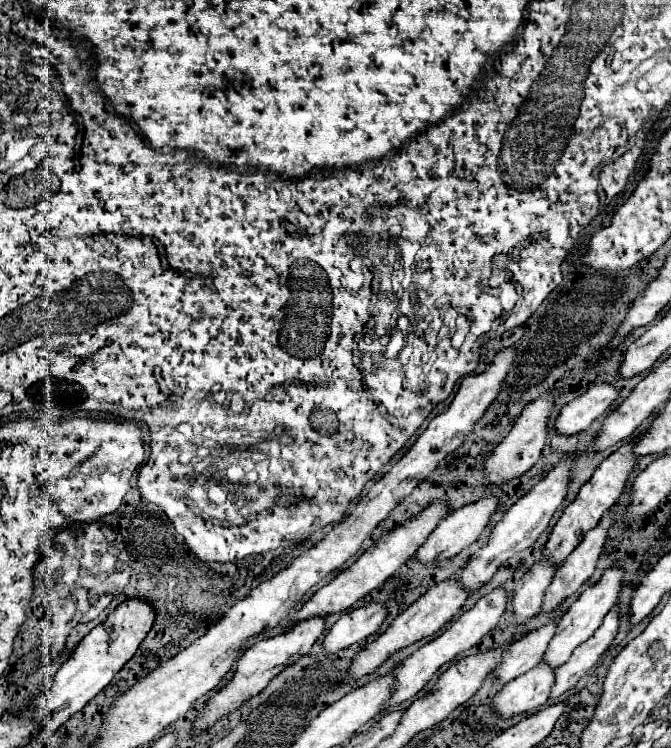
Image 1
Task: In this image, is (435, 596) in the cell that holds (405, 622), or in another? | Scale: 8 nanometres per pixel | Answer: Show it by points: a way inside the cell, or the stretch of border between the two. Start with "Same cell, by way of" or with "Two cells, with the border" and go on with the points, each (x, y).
Same cell, by way of (405, 618)

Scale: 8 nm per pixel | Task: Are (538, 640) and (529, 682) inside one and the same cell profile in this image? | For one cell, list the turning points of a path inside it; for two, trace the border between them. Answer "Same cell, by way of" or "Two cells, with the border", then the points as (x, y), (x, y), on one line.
Two cells, with the border (497, 692), (500, 692), (504, 685), (507, 685), (512, 679), (527, 673), (530, 669), (536, 668), (536, 665), (543, 662)

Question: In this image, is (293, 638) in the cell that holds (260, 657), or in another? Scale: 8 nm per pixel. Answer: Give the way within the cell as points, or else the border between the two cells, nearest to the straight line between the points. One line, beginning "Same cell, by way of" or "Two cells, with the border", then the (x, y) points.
Same cell, by way of (278, 657)

